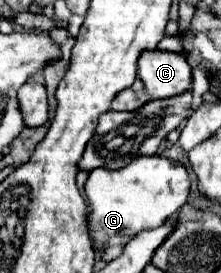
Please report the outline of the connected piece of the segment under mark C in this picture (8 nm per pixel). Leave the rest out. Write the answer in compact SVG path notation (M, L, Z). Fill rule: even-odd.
M145 51L139 57L139 79L153 99L169 99L191 89L193 75L187 57L167 51Z

